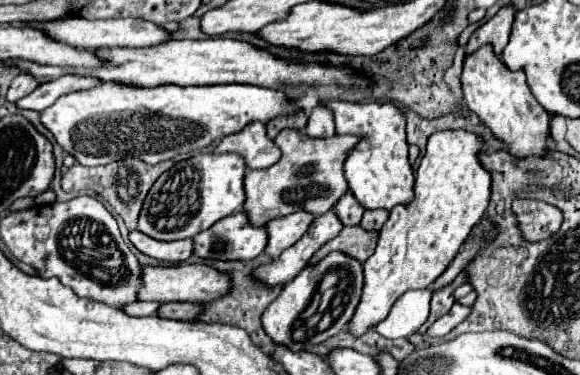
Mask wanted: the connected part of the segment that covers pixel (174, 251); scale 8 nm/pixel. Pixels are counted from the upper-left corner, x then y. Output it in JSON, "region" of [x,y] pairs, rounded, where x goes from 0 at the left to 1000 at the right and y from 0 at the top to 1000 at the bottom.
{"region":[[[226,616],[222,621],[222,643],[250,680],[284,696],[284,701],[316,701],[333,680],[333,643],[329,637],[316,637],[316,643],[271,643],[264,632],[247,627],[243,616]]]}

